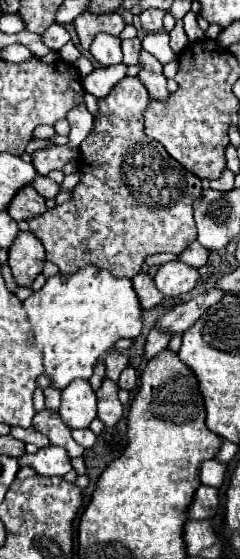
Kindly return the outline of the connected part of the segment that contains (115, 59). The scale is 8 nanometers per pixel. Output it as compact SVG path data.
M98 35L94 37L92 45L90 45L90 53L94 55L94 59L98 63L102 63L104 67L108 65L118 65L122 63L122 49L120 49L120 39L114 35Z

